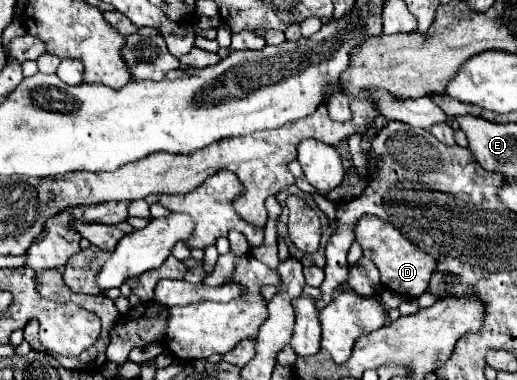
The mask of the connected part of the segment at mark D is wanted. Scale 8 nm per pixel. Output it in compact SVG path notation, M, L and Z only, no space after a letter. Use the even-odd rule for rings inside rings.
M370 214L360 218L360 222L356 222L354 234L356 234L356 242L362 246L364 256L370 258L376 264L376 268L380 270L382 288L394 290L396 294L402 294L406 298L418 298L420 294L426 292L426 286L430 282L430 274L436 266L436 262L430 254L416 248L392 224L382 222L380 218L370 216Z

